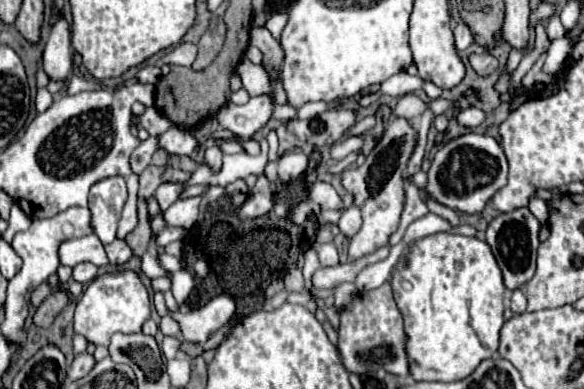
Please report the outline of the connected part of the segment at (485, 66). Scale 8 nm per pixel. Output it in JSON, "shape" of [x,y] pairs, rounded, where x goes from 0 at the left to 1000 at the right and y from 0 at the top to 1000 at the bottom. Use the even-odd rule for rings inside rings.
{"shape":[[[808,136],[805,141],[805,167],[812,172],[812,183],[818,193],[836,193],[842,183],[853,177],[853,152],[842,147],[839,136],[829,136],[829,141],[818,141],[818,136]]]}

